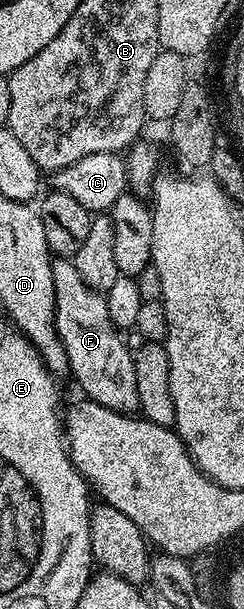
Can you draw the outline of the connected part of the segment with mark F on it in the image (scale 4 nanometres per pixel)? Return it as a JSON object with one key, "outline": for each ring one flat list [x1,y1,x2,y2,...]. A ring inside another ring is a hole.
{"outline":[[52,259,53,286,55,287,55,329,67,355,70,375,75,375,86,399,97,402,109,410,124,414,139,412,137,374,133,374,135,357,132,349,122,340,120,329,109,318,109,306,104,293,88,286,85,278,77,274,74,259]]}

